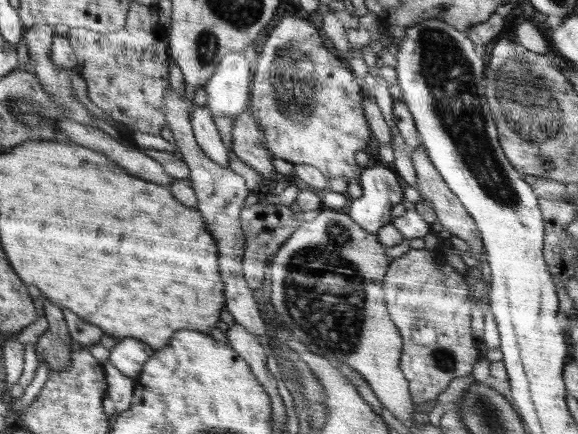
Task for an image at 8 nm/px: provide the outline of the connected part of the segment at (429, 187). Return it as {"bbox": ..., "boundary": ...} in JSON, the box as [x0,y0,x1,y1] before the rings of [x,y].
{"bbox":[411,146,484,265],"boundary":[[[419,146],[417,150],[411,151],[412,164],[416,170],[417,191],[421,194],[422,201],[431,206],[437,215],[437,221],[443,226],[443,236],[455,235],[467,242],[471,249],[472,257],[481,265],[481,256],[484,244],[482,236],[478,231],[475,219],[466,211],[463,203],[457,199],[449,190],[449,186],[443,182],[441,176],[437,174],[436,168],[429,162],[429,156],[426,155],[425,148]]]}

